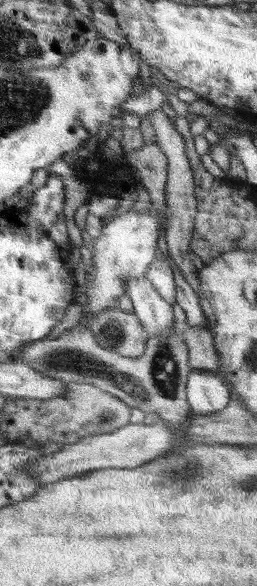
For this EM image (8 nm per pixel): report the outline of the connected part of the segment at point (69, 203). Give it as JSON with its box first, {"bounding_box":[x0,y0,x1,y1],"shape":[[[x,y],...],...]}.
{"bounding_box":[48,157,91,250],"shape":[[[63,157],[56,160],[51,169],[48,170],[50,175],[61,177],[65,181],[65,221],[69,224],[69,232],[73,232],[73,244],[77,244],[77,250],[82,246],[83,233],[78,229],[74,214],[77,208],[81,207],[86,201],[86,197],[91,194],[89,186],[82,179],[75,168],[70,168]]]}

